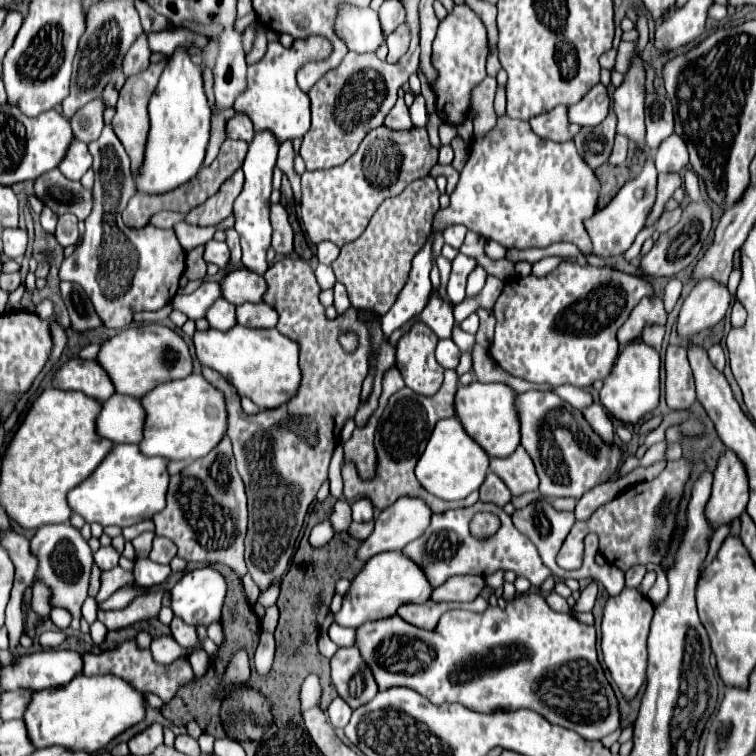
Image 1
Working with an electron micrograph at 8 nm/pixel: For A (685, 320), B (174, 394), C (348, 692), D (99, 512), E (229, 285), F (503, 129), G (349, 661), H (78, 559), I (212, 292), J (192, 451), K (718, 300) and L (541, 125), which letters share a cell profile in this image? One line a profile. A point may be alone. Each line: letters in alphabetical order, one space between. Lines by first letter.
A K
B J
C G
D
E
F
H
I
L

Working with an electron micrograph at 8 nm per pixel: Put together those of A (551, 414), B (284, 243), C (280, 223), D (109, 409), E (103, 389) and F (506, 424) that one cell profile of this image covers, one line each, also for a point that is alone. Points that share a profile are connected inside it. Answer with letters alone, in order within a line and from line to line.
A
B C
D
E
F

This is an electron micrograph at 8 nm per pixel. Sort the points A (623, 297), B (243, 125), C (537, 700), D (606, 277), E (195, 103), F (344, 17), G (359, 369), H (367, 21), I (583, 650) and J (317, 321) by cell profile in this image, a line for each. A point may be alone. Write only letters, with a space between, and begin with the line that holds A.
A D
B
C I
E
F H
G J

